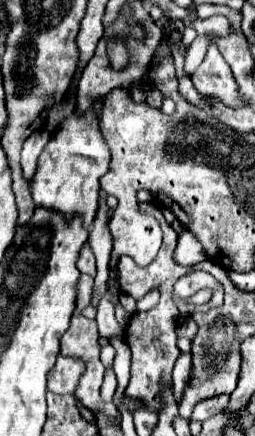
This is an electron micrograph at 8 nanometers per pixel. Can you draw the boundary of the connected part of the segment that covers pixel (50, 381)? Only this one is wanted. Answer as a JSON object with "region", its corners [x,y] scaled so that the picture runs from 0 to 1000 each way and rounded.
{"region":[[[231,817],[224,835],[184,862],[184,890],[216,904],[286,904],[325,858],[325,830],[302,821]]]}

